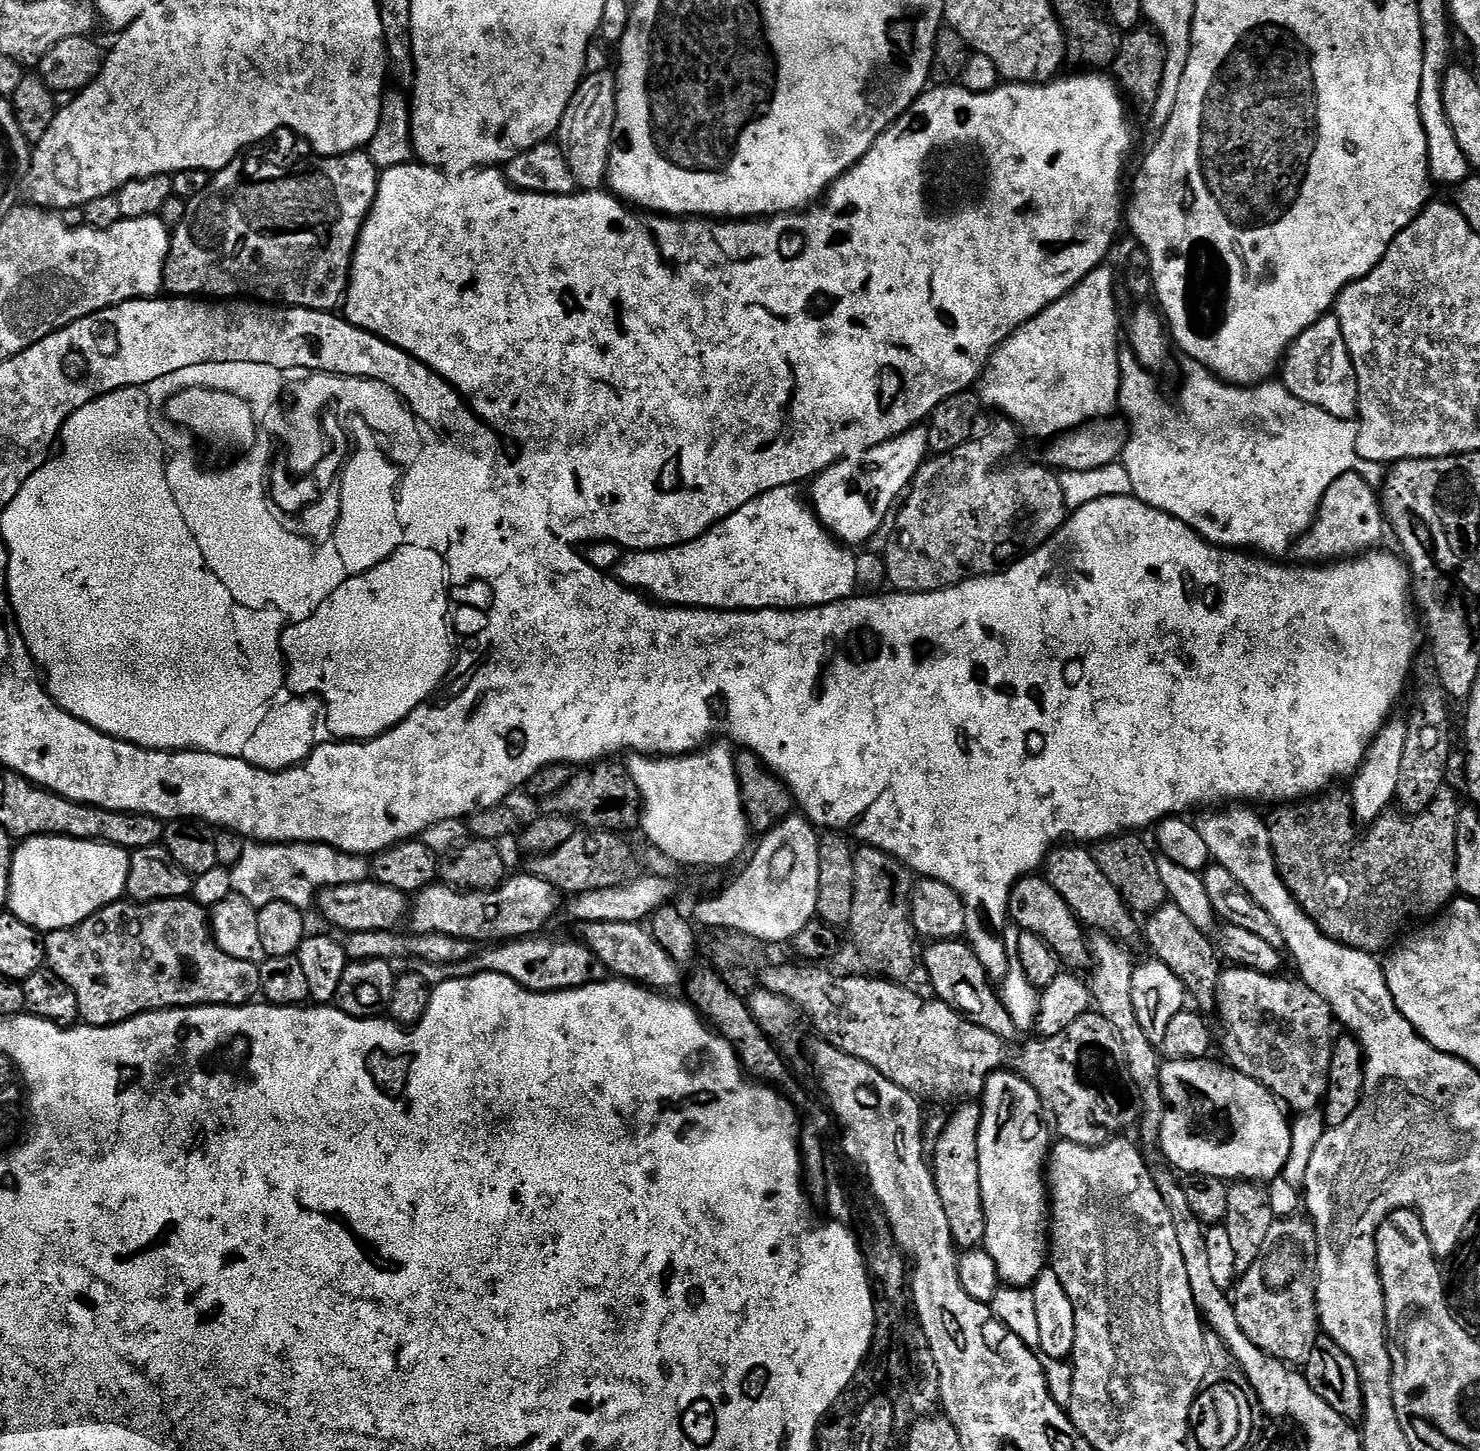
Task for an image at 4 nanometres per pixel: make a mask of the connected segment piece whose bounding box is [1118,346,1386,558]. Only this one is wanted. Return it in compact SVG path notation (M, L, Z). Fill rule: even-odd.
M1131 347L1120 348L1120 402L1118 408L1121 413L1125 412L1123 415L1130 425L1130 439L1122 460L1123 463L1128 463L1128 480L1132 483L1133 488L1131 491L1136 499L1150 508L1157 508L1178 518L1187 528L1193 528L1203 540L1207 540L1213 546L1219 546L1224 550L1251 550L1253 553L1263 554L1268 558L1280 558L1283 552L1291 553L1296 541L1312 529L1312 523L1316 521L1316 514L1320 511L1320 503L1326 490L1330 490L1332 483L1342 474L1357 471L1373 486L1379 485L1380 479L1382 479L1381 481L1385 479L1386 472L1381 465L1370 464L1367 460L1362 460L1356 452L1358 428L1351 419L1335 416L1318 406L1302 402L1302 398L1298 398L1288 388L1285 388L1283 383L1256 382L1251 386L1241 386L1239 383L1221 379L1215 372L1211 372L1202 364L1188 362L1184 368L1184 385L1180 388L1180 408L1175 408L1174 405L1168 404L1167 398L1160 393L1160 388L1151 375L1155 376L1145 365L1141 364L1139 356Z

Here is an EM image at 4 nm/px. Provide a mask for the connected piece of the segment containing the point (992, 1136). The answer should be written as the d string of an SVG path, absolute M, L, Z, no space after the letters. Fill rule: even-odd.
M997 1071L985 1082L978 1136L980 1196L987 1216L984 1244L998 1266L1001 1281L1018 1288L1035 1284L1050 1256L1046 1165L1054 1139L1044 1125L1043 1112L1046 1105L1034 1086L1016 1072Z

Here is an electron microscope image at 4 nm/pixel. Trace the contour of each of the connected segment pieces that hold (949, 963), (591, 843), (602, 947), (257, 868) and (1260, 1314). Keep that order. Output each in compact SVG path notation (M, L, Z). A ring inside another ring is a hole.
M960 938L938 940L929 943L929 948L922 952L922 968L928 971L928 980L932 983L932 992L950 1007L963 1013L969 1020L980 1025L1000 1026L1006 1020L1005 1009L1001 1005L1001 997L994 991L993 981L988 979L982 962L978 962L978 954L974 954L971 944Z
M577 830L574 838L562 842L562 846L533 855L536 857L525 862L523 871L550 882L558 890L565 888L568 894L622 886L638 878L642 862L635 850L624 839L608 831L612 830Z
M608 921L577 922L575 923L574 929L576 929L576 933L574 933L575 937L585 943L591 949L593 957L599 963L601 961L612 971L609 973L612 973L615 977L643 983L654 990L672 990L668 988L679 984L680 972L682 972L680 965L656 942L652 931L643 923L608 923Z
M248 842L244 845L242 858L238 858L230 871L233 893L246 898L246 902L258 910L279 900L308 910L321 890L369 879L370 864L365 857L343 852L331 844L292 842L287 846L265 846L260 842Z
M1280 1218L1273 1224L1268 1242L1258 1262L1243 1273L1239 1281L1240 1289L1234 1293L1234 1303L1238 1322L1243 1330L1262 1351L1276 1359L1284 1361L1289 1366L1299 1365L1307 1361L1313 1343L1318 1335L1318 1311L1316 1308L1316 1229L1311 1219Z

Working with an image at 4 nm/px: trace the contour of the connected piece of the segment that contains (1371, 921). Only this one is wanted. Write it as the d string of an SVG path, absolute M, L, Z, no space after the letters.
M1449 790L1437 792L1435 800L1427 808L1417 811L1416 816L1409 820L1399 820L1396 816L1385 814L1371 825L1372 828L1365 836L1356 836L1357 825L1354 823L1354 813L1352 805L1347 799L1340 796L1328 796L1329 794L1320 794L1315 798L1305 799L1303 802L1292 802L1287 806L1280 806L1276 813L1273 814L1272 820L1267 821L1270 842L1272 843L1272 853L1276 856L1276 869L1279 870L1280 876L1284 879L1284 884L1292 891L1299 904L1304 907L1304 913L1315 922L1320 929L1333 940L1357 948L1363 952L1379 953L1379 948L1387 949L1401 935L1400 927L1408 924L1411 920L1423 921L1425 918L1432 918L1441 910L1448 907L1457 895L1456 887L1456 839L1458 838L1458 818L1462 807L1461 801L1456 801L1456 796Z

